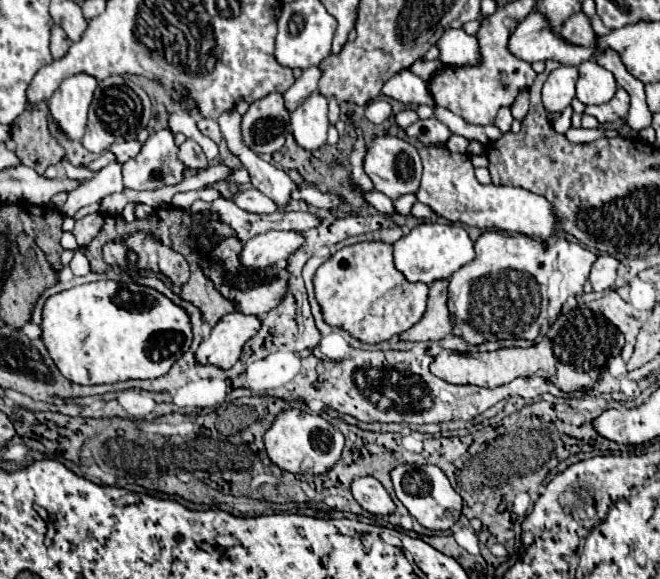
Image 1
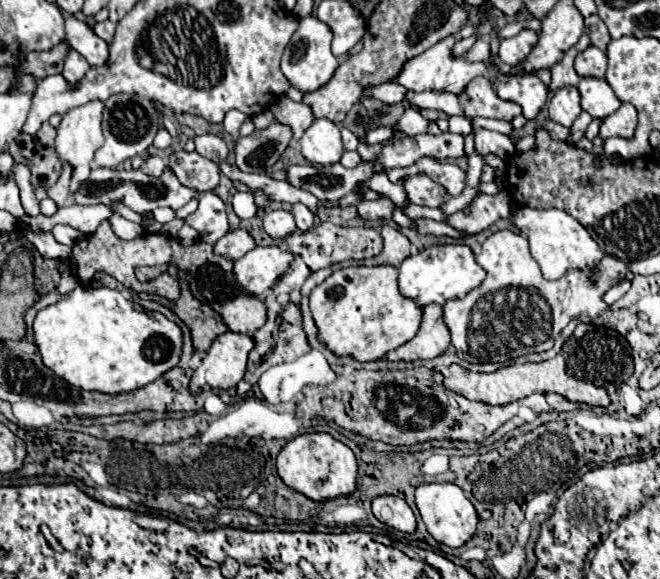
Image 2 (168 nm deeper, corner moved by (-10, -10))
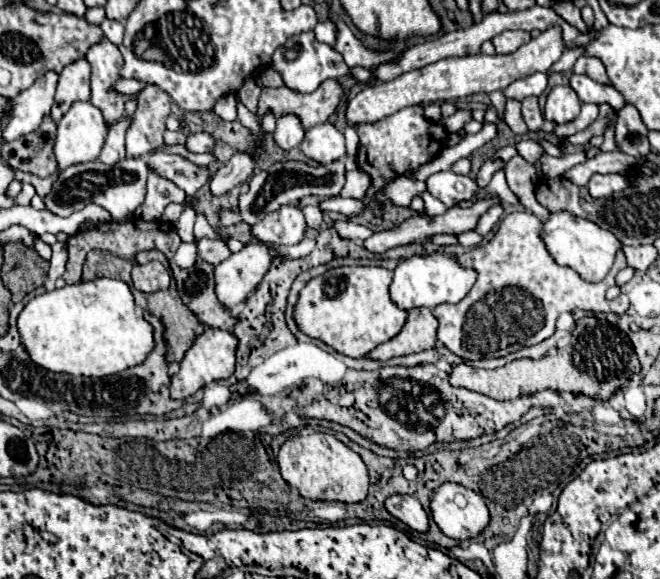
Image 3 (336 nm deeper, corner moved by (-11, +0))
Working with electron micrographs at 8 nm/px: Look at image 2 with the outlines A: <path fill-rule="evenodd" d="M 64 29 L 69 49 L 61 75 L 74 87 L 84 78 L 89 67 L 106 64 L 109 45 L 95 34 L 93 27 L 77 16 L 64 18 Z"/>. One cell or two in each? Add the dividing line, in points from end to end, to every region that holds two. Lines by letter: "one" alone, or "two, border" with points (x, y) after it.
A: two, border (69, 48), (72, 47), (90, 66)

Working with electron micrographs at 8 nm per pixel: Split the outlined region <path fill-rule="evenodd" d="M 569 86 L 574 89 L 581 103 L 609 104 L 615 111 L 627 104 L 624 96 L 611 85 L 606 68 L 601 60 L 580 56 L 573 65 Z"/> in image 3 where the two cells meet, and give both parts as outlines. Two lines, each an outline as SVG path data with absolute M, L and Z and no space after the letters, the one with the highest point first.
M582 55L576 60L571 70L574 74L588 76L598 84L611 85L606 68L598 58Z
M572 73L569 86L574 89L581 103L609 104L615 111L622 110L627 104L624 96L612 85L598 84L588 76Z

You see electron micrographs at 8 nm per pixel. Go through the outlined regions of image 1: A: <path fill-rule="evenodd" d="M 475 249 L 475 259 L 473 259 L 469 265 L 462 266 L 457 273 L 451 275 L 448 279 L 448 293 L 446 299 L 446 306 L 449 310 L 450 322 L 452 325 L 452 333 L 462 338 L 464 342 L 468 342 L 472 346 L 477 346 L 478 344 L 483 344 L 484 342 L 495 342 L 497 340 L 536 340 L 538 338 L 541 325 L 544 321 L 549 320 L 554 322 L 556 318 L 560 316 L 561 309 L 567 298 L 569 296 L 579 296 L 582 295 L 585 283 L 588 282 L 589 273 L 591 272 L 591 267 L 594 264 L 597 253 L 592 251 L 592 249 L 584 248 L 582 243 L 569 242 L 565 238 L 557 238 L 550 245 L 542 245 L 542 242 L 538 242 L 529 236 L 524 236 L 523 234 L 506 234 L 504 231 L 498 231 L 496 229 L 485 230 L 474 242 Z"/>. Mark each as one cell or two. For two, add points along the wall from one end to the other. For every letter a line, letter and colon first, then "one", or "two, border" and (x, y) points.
A: one

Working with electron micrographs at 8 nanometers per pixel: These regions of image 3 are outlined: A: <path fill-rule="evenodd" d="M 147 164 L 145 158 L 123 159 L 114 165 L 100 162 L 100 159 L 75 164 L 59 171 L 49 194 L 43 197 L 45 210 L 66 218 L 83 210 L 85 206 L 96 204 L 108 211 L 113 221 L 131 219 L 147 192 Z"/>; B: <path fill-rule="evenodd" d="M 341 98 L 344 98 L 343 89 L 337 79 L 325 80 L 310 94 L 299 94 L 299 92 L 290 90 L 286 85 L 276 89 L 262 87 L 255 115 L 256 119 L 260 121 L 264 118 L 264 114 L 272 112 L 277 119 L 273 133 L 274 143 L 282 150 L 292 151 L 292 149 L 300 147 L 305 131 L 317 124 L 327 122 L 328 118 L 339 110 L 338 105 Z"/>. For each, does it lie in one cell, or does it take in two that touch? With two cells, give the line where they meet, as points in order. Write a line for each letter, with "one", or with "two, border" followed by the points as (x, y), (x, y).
A: one
B: two, border (277, 119), (283, 114), (294, 114), (304, 131)

